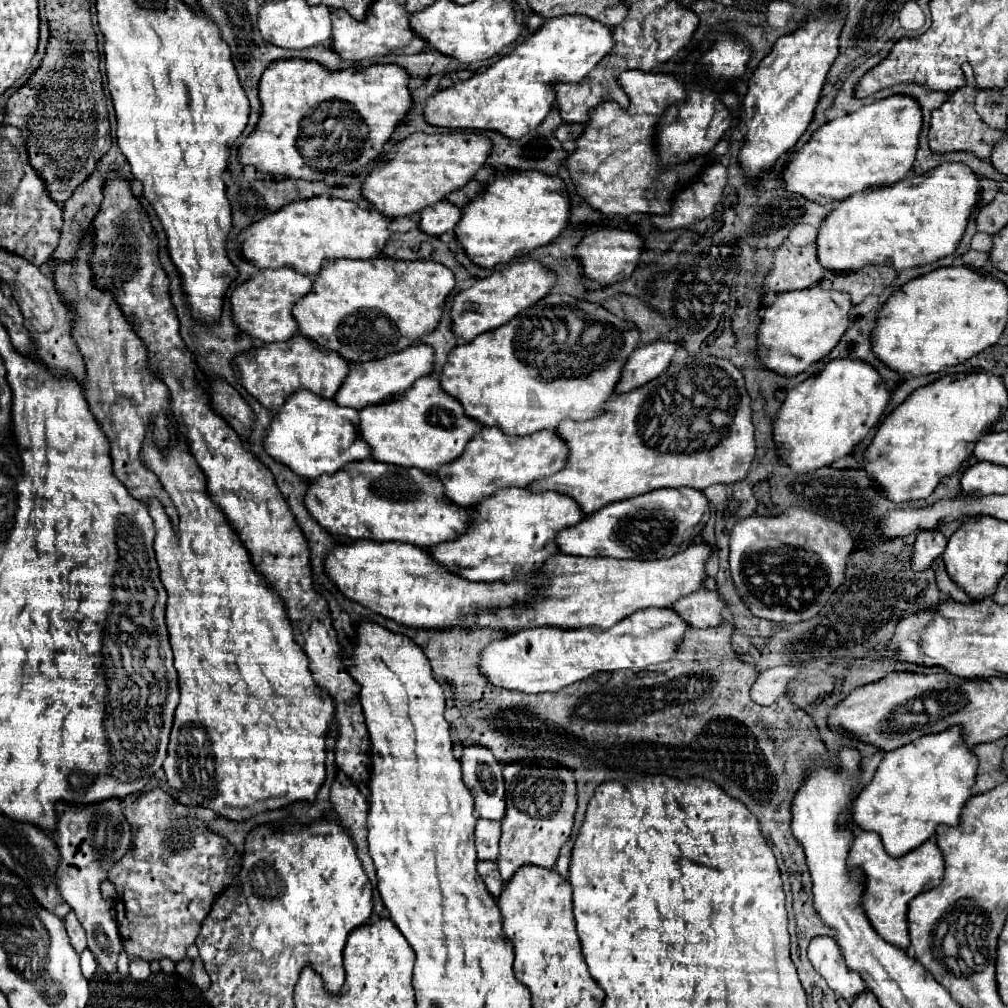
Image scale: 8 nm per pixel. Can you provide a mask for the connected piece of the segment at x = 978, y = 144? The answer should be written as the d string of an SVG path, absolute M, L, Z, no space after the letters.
M965 85L961 89L957 89L955 93L951 93L947 97L947 101L937 107L931 113L931 125L929 125L929 149L933 149L933 153L949 153L949 151L965 151L965 153L973 153L981 159L989 159L989 153L995 145L995 139L999 137L999 131L989 129L987 125L981 125L981 119L977 117L975 109L973 109L973 97L975 97L975 87Z

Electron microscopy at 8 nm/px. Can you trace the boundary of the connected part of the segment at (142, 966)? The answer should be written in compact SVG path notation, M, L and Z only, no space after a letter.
M135 959L129 963L129 969L131 969L131 977L135 981L145 981L149 975L151 975L151 969L149 969L149 963L143 961L143 959Z

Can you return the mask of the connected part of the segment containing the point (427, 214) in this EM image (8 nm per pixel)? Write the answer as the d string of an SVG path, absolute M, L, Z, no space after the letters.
M441 201L437 205L421 209L421 219L419 219L419 229L427 235L443 235L455 229L457 221L461 219L461 209L451 205L449 201Z

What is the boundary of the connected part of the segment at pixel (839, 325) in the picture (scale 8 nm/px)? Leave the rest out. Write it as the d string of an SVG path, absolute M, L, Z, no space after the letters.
M819 285L777 295L775 303L765 309L757 327L757 349L765 369L793 377L805 371L815 361L827 357L849 327L851 301L845 293L829 291Z

